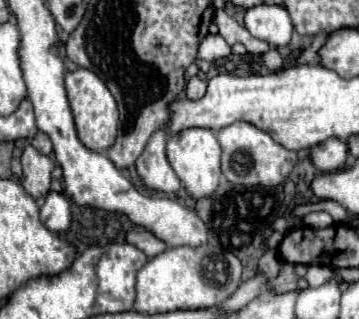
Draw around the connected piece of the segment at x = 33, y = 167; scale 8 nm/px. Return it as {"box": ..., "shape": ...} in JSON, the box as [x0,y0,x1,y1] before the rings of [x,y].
{"box":[21,144,55,198],"shape":[[[29,144],[29,146],[25,146],[25,150],[21,154],[21,166],[23,166],[21,184],[23,184],[25,192],[29,192],[33,198],[45,196],[49,192],[49,184],[51,184],[51,170],[55,166],[51,162],[51,158],[41,154],[39,150],[35,150]]]}

